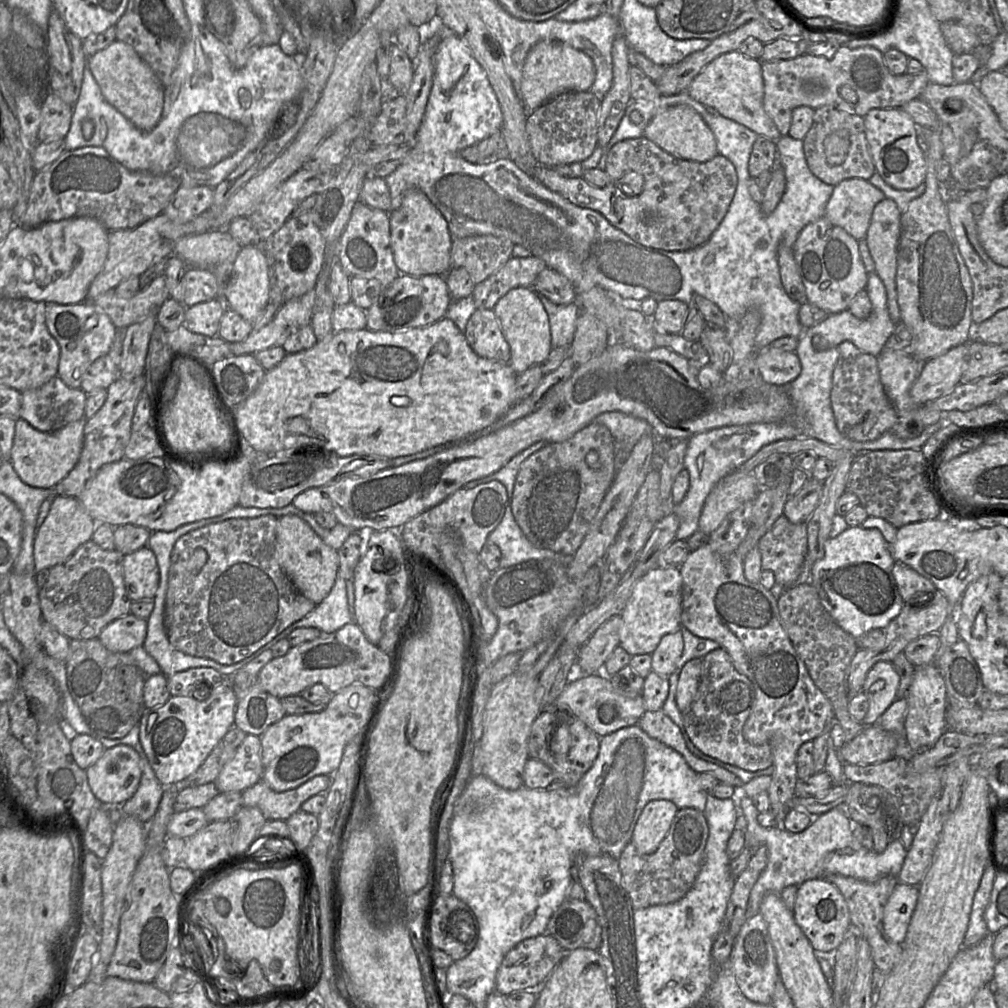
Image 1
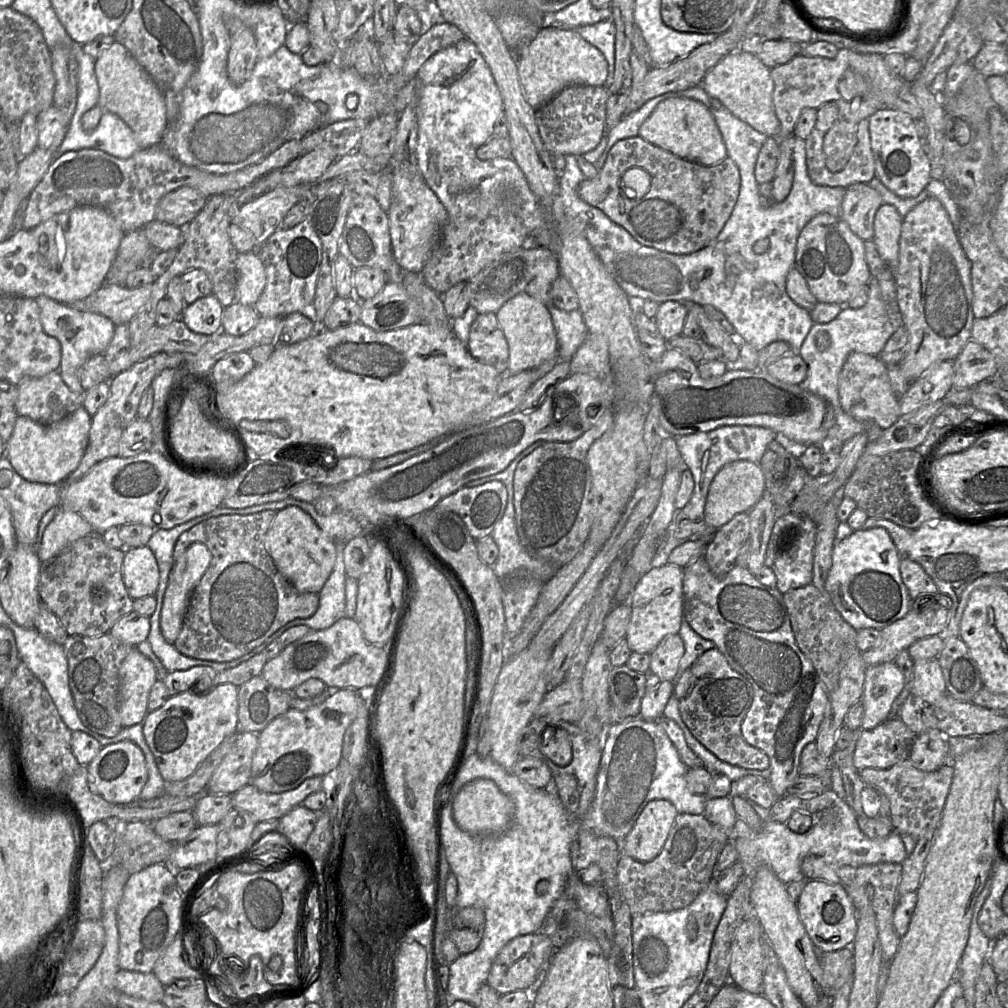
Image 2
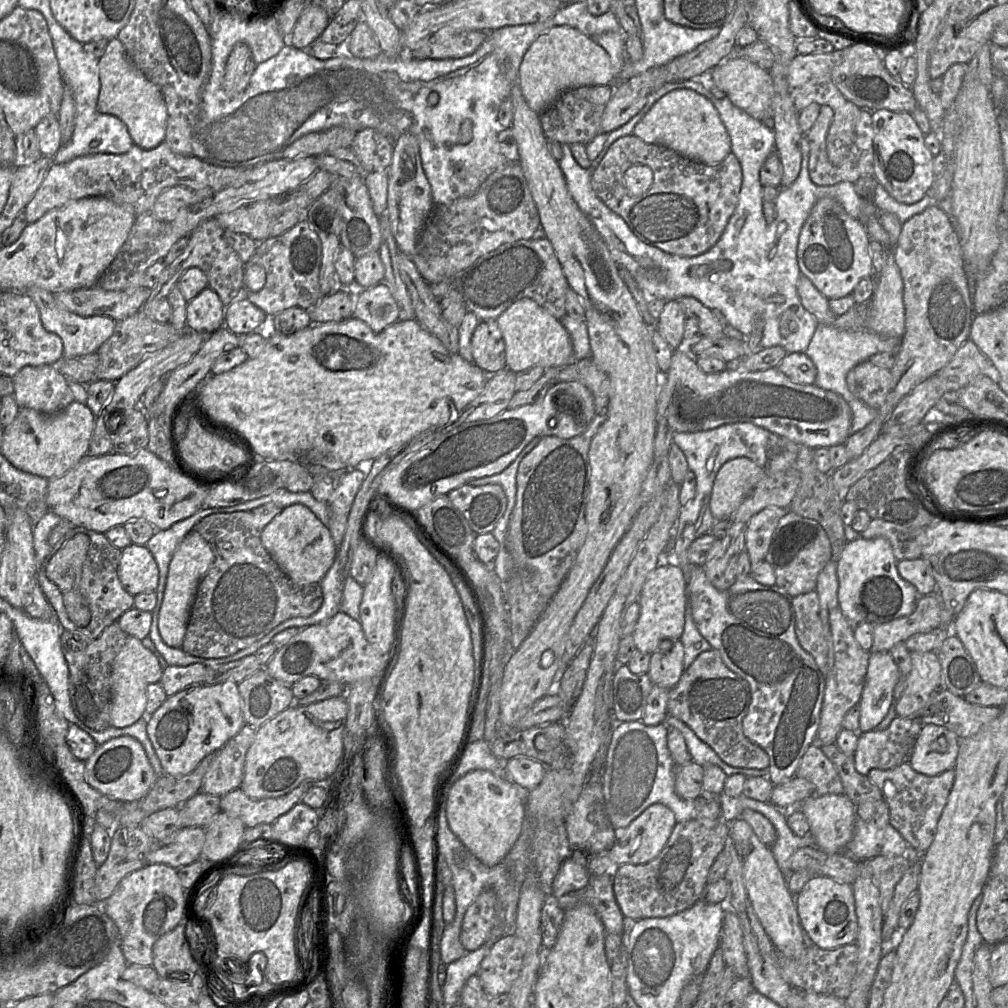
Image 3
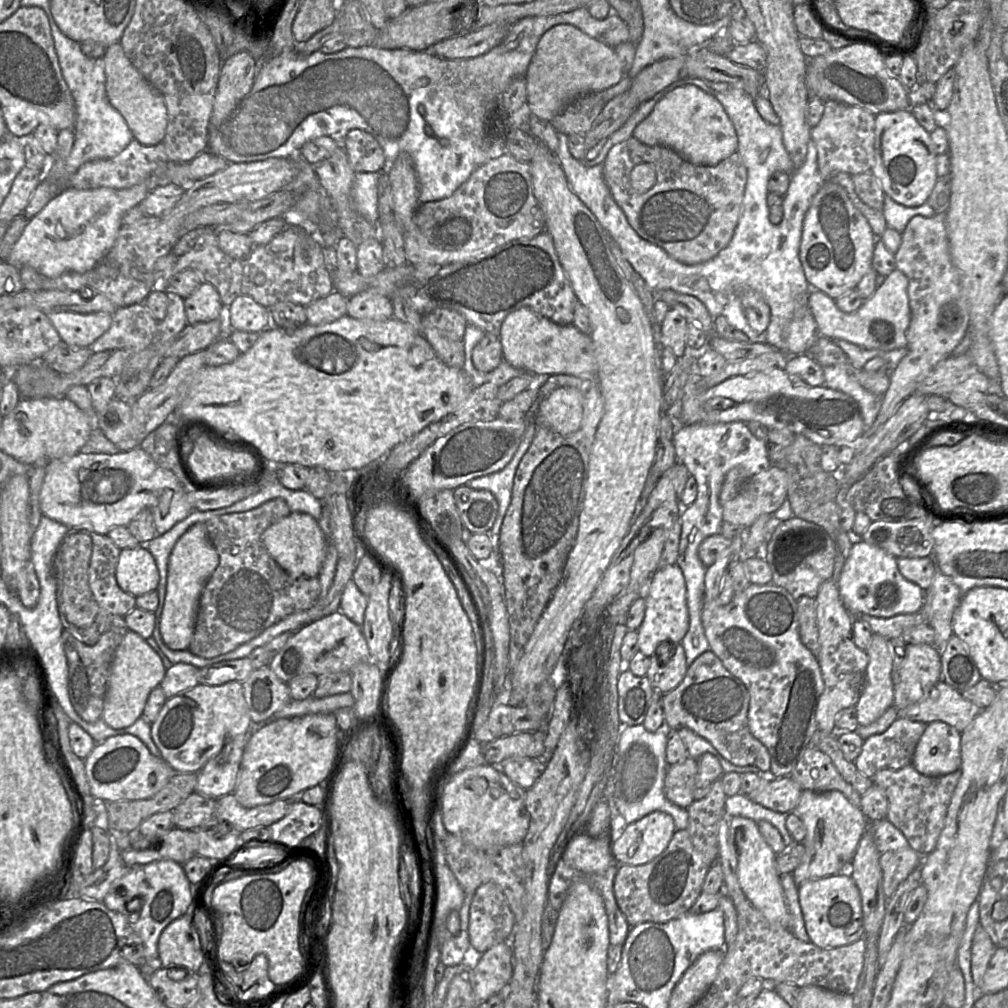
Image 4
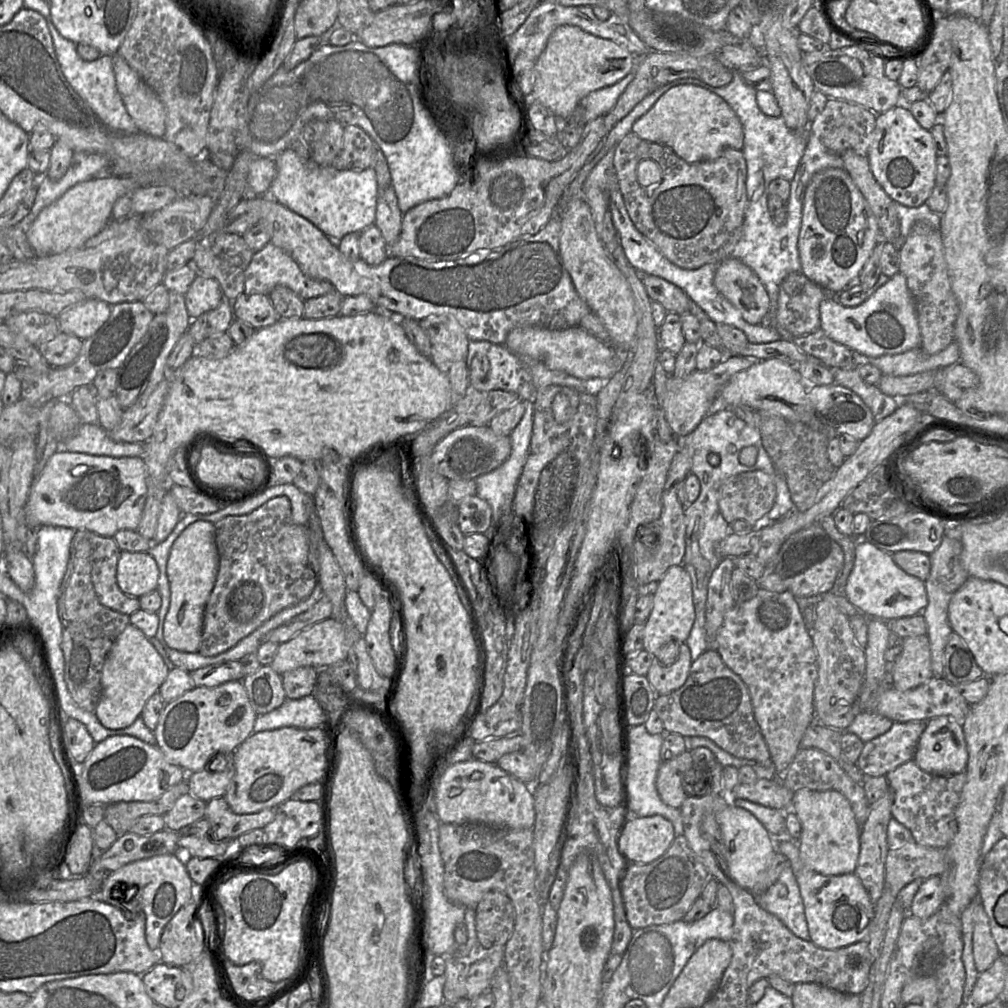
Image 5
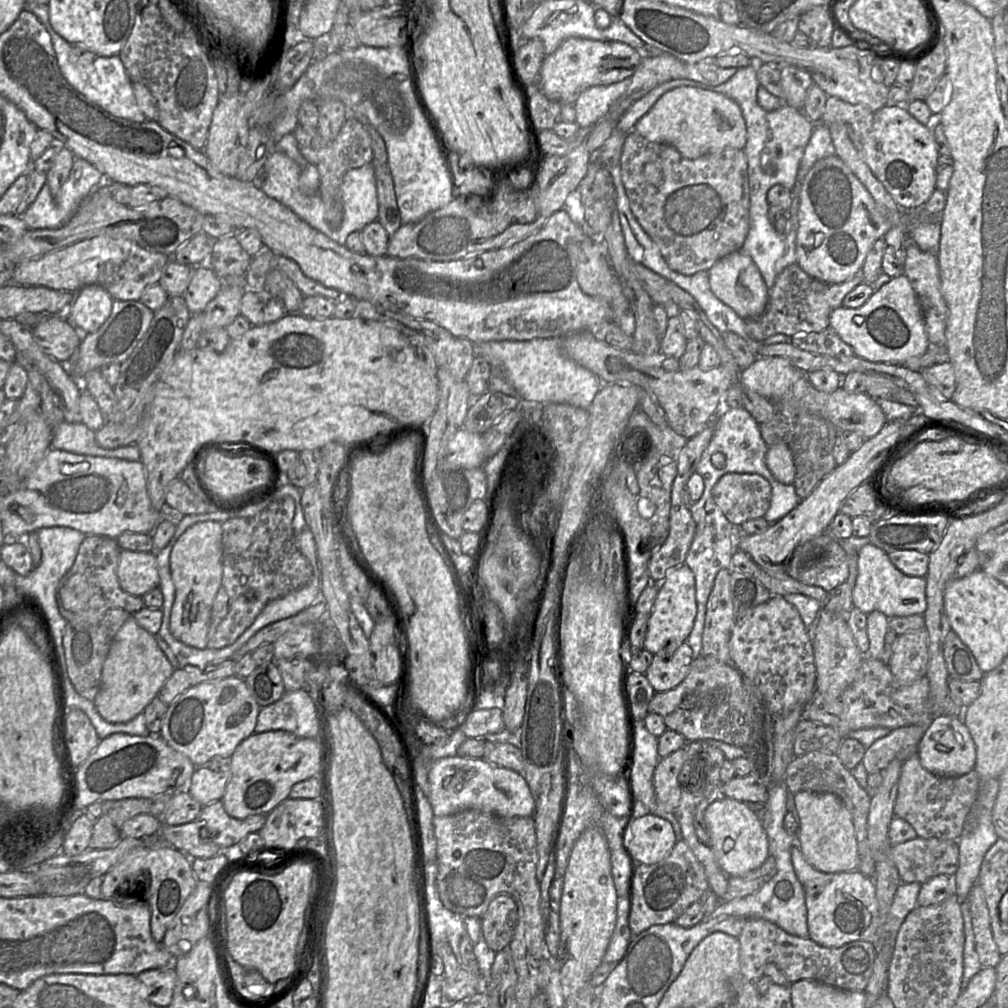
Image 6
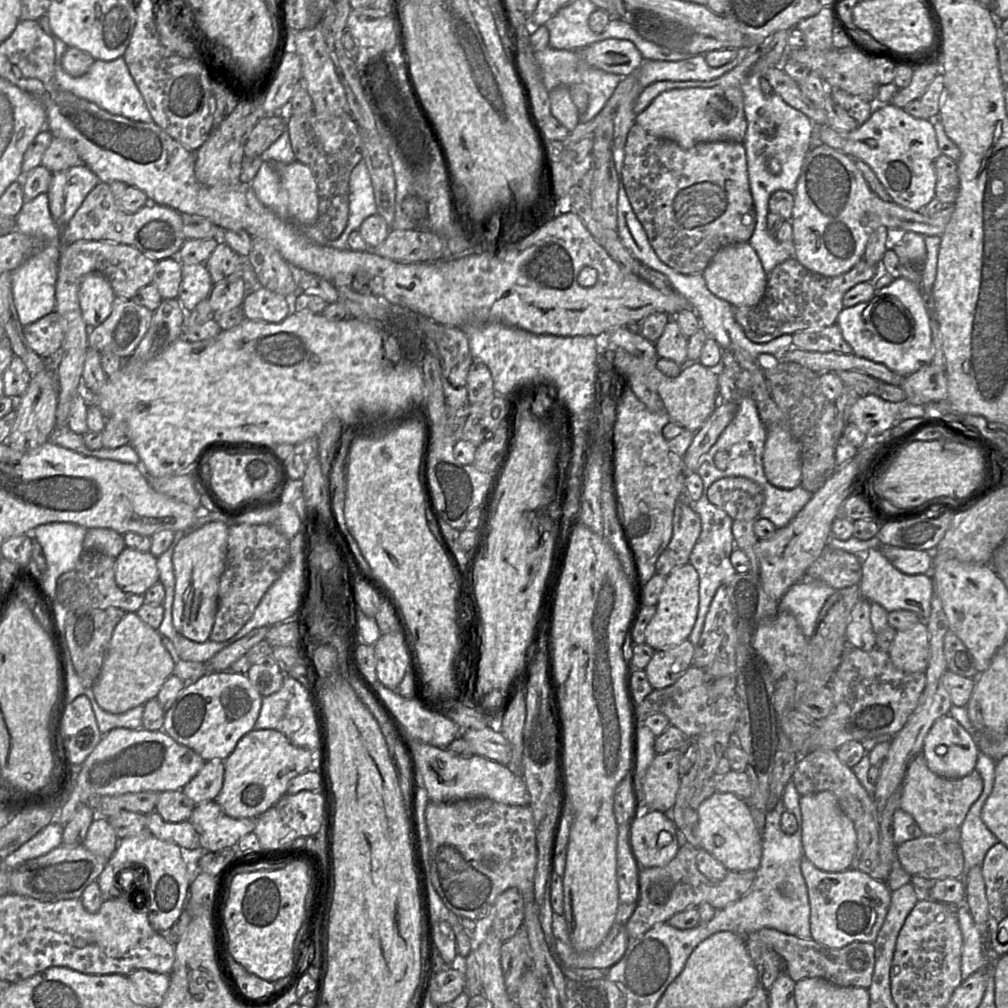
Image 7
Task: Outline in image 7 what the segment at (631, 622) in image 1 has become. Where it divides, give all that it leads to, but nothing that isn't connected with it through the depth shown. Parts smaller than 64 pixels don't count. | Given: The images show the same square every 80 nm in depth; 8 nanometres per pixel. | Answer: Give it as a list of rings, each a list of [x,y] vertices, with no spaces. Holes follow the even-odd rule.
[[[690,563],[674,569],[666,578],[656,605],[656,613],[645,630],[645,643],[655,651],[667,650],[687,640],[699,609],[699,575]]]

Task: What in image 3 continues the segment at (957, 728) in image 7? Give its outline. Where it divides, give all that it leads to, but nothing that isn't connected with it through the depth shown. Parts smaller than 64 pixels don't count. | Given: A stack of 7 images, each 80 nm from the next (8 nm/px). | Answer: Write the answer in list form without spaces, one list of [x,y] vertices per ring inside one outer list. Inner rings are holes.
[[[924,724],[915,743],[909,763],[918,773],[936,776],[953,769],[960,739],[943,726]]]

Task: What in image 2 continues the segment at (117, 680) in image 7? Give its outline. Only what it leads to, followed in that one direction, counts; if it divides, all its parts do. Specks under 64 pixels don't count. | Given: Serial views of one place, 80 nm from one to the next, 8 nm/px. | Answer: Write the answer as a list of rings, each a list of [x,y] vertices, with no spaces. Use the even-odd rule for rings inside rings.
[[[136,647],[120,667],[120,719],[123,728],[143,723],[148,714],[148,698],[158,680],[153,662]]]

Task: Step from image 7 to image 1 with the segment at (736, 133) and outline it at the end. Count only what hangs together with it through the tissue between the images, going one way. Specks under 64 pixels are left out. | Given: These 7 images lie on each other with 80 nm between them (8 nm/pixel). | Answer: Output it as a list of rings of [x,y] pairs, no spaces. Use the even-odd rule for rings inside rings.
[[[687,105],[672,106],[658,113],[646,126],[643,136],[669,154],[688,161],[706,162],[718,154],[713,132],[702,116]]]

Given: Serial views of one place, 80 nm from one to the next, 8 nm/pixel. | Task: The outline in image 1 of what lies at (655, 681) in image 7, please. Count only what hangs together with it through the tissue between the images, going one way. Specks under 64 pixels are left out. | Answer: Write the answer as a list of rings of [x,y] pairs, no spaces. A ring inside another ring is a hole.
[[[680,629],[664,635],[651,654],[652,671],[661,676],[669,677],[675,671],[683,649],[684,641]]]

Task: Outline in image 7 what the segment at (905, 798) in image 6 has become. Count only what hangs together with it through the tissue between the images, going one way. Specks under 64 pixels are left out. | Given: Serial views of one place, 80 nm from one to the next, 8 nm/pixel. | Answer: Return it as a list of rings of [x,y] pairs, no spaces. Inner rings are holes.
[[[920,752],[909,763],[902,781],[901,810],[910,814],[926,836],[939,835],[950,828],[960,828],[969,809],[983,790],[981,775],[972,771],[960,779],[943,778],[932,772]]]

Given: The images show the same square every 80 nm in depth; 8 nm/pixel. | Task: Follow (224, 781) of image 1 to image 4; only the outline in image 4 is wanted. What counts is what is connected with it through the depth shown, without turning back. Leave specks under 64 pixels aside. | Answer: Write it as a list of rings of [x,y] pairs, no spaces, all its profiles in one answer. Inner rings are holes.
[[[251,732],[243,733],[234,737],[204,765],[198,772],[195,792],[212,799],[233,793],[250,734]]]

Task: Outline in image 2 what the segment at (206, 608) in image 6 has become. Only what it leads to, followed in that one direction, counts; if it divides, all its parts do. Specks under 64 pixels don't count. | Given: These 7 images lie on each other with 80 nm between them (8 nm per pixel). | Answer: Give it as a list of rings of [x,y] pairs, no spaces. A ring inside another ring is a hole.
[[[193,543],[174,563],[169,574],[160,616],[163,637],[170,644],[178,638],[190,597],[211,562],[206,545]]]

